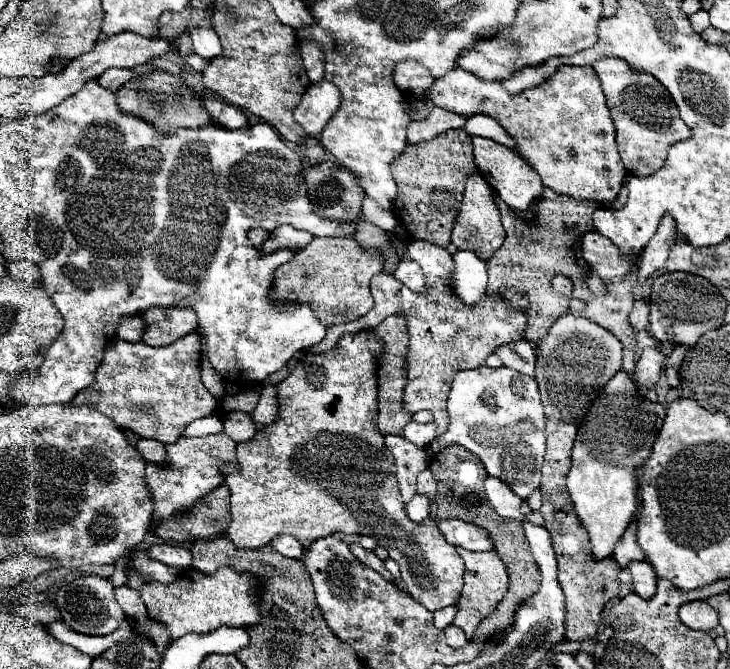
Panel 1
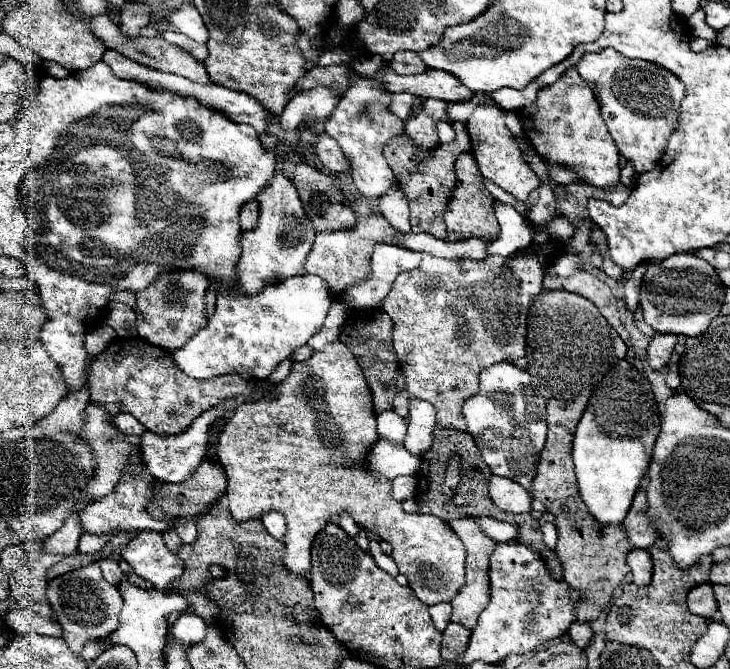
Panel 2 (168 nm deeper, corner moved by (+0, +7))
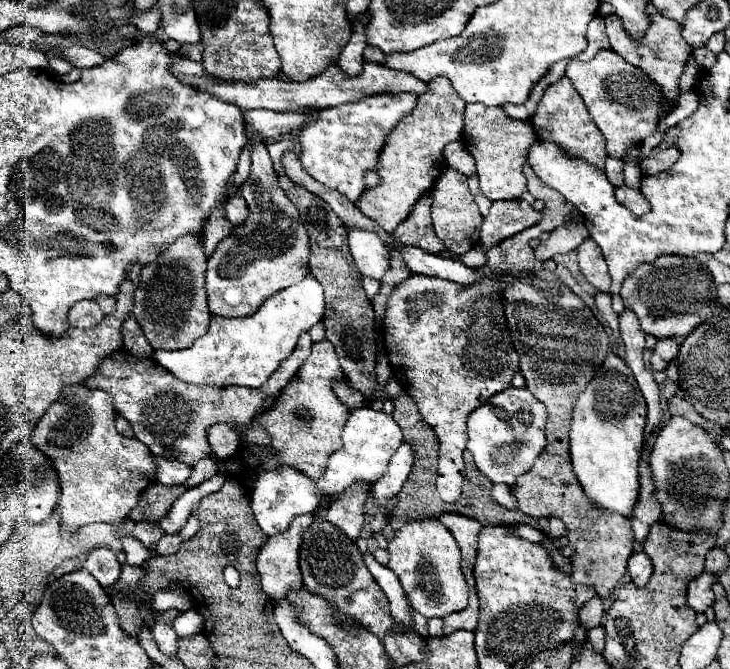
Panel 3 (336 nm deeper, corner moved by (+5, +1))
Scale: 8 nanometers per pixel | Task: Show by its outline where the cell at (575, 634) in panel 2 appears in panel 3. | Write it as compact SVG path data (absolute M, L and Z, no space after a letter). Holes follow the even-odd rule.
M593 596L589 602L585 602L579 610L579 624L585 630L591 630L595 626L599 626L603 620L603 602L599 596Z

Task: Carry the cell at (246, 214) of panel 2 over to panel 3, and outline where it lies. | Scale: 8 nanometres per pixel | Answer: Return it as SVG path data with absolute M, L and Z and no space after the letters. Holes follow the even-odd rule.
M235 194L233 198L229 198L227 206L225 206L225 212L227 212L227 218L233 226L241 224L245 218L247 218L247 202L243 196Z

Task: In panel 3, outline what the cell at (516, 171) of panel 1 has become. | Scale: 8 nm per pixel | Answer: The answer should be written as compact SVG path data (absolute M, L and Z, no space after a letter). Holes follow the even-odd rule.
M467 104L465 108L465 128L463 144L473 154L477 162L477 174L481 182L481 192L489 200L517 200L527 192L527 180L523 176L523 164L531 144L537 140L531 122L509 118L499 106Z

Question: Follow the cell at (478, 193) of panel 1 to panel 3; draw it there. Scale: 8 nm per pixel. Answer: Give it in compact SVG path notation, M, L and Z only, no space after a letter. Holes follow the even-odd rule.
M447 168L439 176L439 180L435 184L435 192L433 192L431 218L433 218L435 234L443 240L447 250L451 250L455 256L461 256L469 248L477 246L477 234L479 234L481 224L483 224L483 216L481 216L471 192L469 192L467 176L463 176L461 172L457 172L453 168Z

